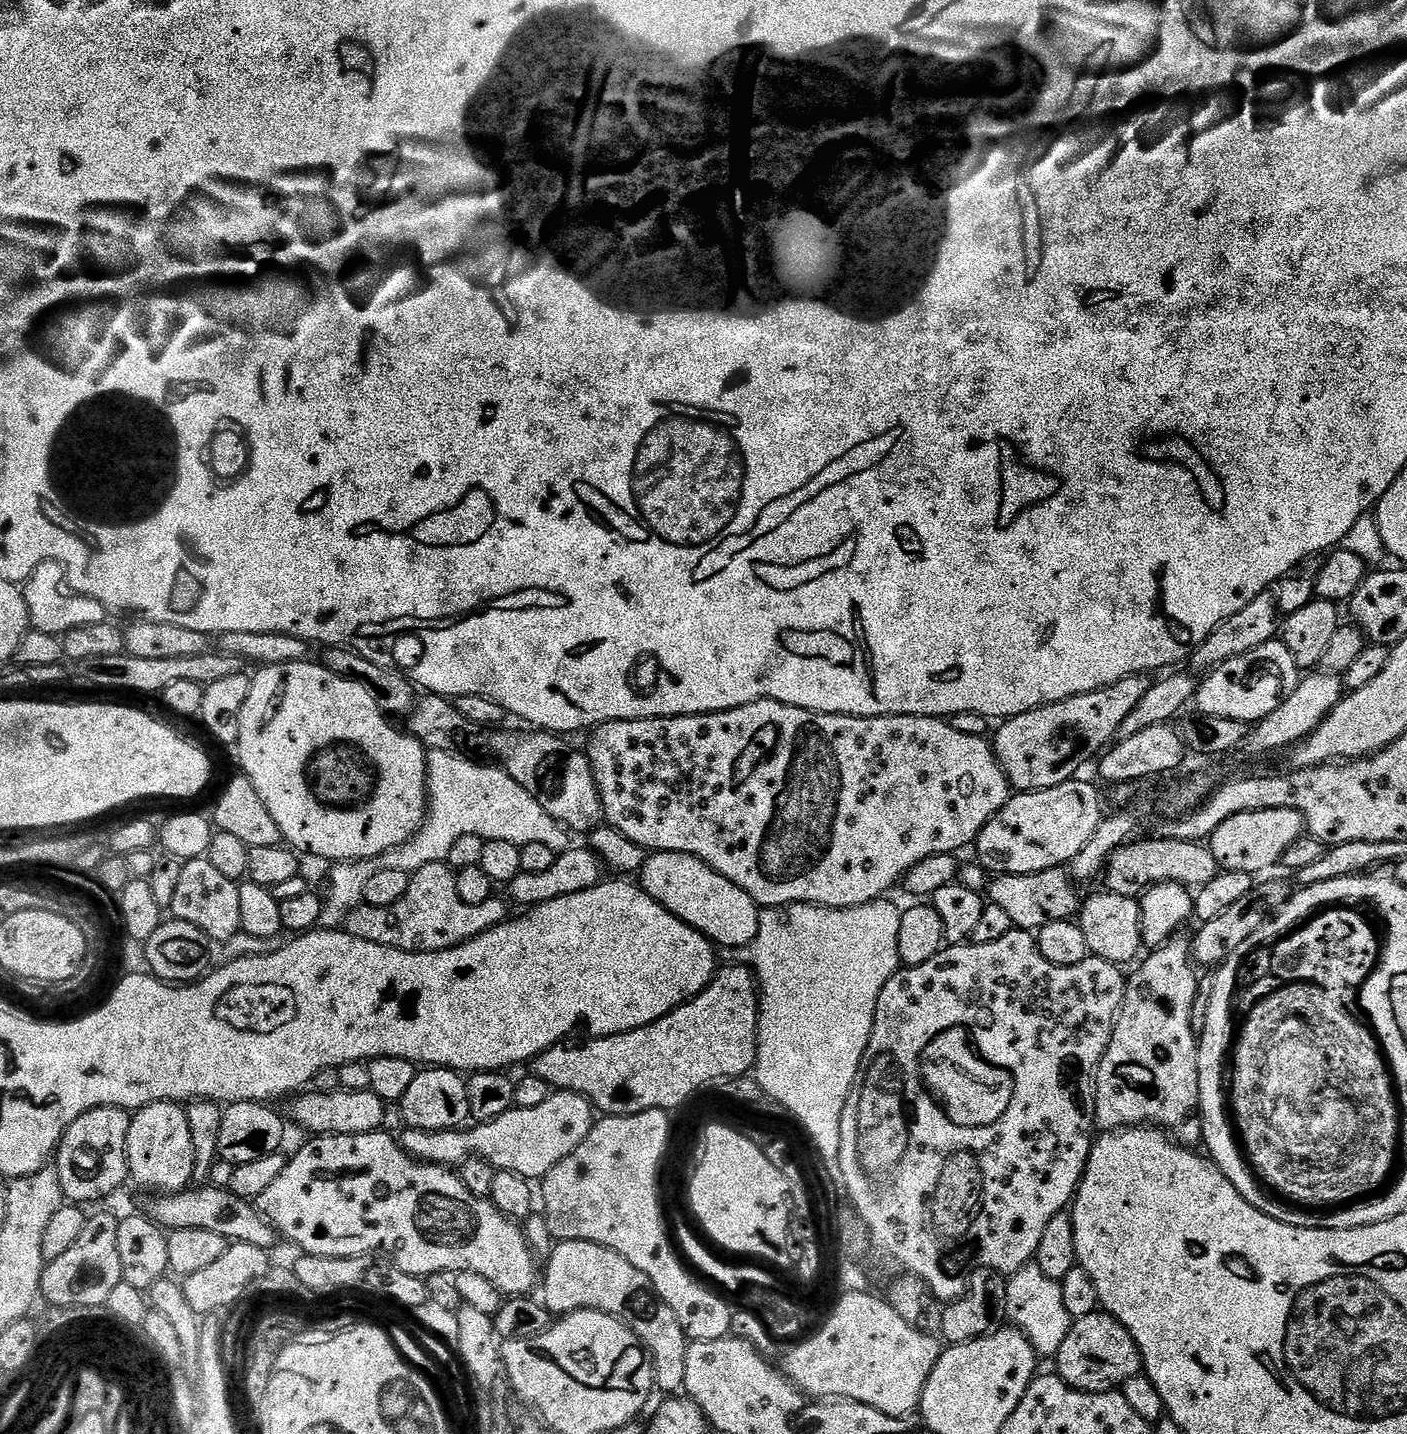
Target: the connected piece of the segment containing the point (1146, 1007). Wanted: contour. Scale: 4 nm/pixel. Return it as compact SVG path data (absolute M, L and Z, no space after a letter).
M1177 934L1148 957L1145 955L1139 961L1140 969L1127 977L1124 1001L1112 1031L1112 1041L1096 1072L1096 1124L1104 1130L1155 1126L1167 1130L1173 1141L1184 1146L1196 1146L1203 1141L1204 1121L1198 1111L1198 1035L1191 1029L1198 968L1191 954L1189 937Z

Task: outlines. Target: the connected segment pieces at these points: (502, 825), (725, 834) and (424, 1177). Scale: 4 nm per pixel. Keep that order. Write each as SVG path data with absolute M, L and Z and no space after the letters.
M455 752L427 753L428 758L428 814L424 824L408 841L394 850L369 860L342 860L331 865L328 872L328 896L323 897L324 909L319 927L336 930L347 921L354 909L364 903L366 885L374 874L384 868L402 868L411 874L427 864L443 864L458 838L474 834L485 840L514 842L521 846L539 842L550 846L557 854L570 847L569 829L545 810L541 797L522 790L503 767L475 764L475 759Z
M759 700L753 704L738 706L725 712L707 712L705 716L659 716L649 720L615 720L609 724L599 725L591 733L591 736L592 741L589 742L588 748L586 747L586 755L592 767L594 782L598 786L598 794L604 807L603 819L606 821L607 827L616 828L630 842L636 843L637 846L644 848L649 853L681 852L706 862L714 870L718 870L718 874L730 878L730 882L734 882L742 890L746 890L746 894L750 894L750 898L754 898L754 902L760 905L761 909L783 908L786 904L819 904L822 908L853 908L879 900L888 894L888 891L895 884L897 887L903 881L904 875L914 866L918 866L918 862L922 862L927 856L956 854L959 853L959 848L964 848L967 844L969 847L986 826L986 822L990 822L990 818L997 816L1008 805L1010 799L1010 785L1002 766L998 762L993 745L983 736L971 736L954 730L951 722L938 716L839 716L829 712L811 712L805 708L790 706L777 700Z
M387 1130L370 1133L358 1133L356 1136L313 1135L291 1157L287 1157L282 1174L274 1178L273 1184L254 1202L257 1212L276 1229L281 1237L284 1236L292 1244L300 1247L299 1251L305 1256L321 1256L322 1258L354 1258L355 1256L371 1256L383 1254L396 1267L401 1268L406 1274L427 1278L435 1272L473 1272L482 1274L505 1297L527 1297L531 1288L538 1284L538 1261L533 1258L532 1251L524 1237L524 1229L517 1221L503 1216L492 1204L491 1199L470 1194L460 1180L459 1175L451 1167L439 1164L422 1164L419 1160L411 1158L398 1143L397 1137L392 1137Z

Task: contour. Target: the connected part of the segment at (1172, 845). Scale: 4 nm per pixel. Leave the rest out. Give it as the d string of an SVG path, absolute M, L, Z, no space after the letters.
M1133 839L1124 844L1108 859L1102 873L1107 891L1119 896L1139 898L1156 884L1174 882L1185 884L1190 890L1201 888L1210 878L1218 875L1221 868L1214 858L1211 847L1204 842L1186 842L1185 840L1156 840Z

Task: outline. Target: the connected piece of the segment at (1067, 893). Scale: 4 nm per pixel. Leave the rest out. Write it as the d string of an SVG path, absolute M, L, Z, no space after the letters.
M1067 867L1051 868L1034 874L1000 874L989 883L987 899L1000 907L1016 930L1039 930L1050 922L1071 920L1082 907L1077 881Z

